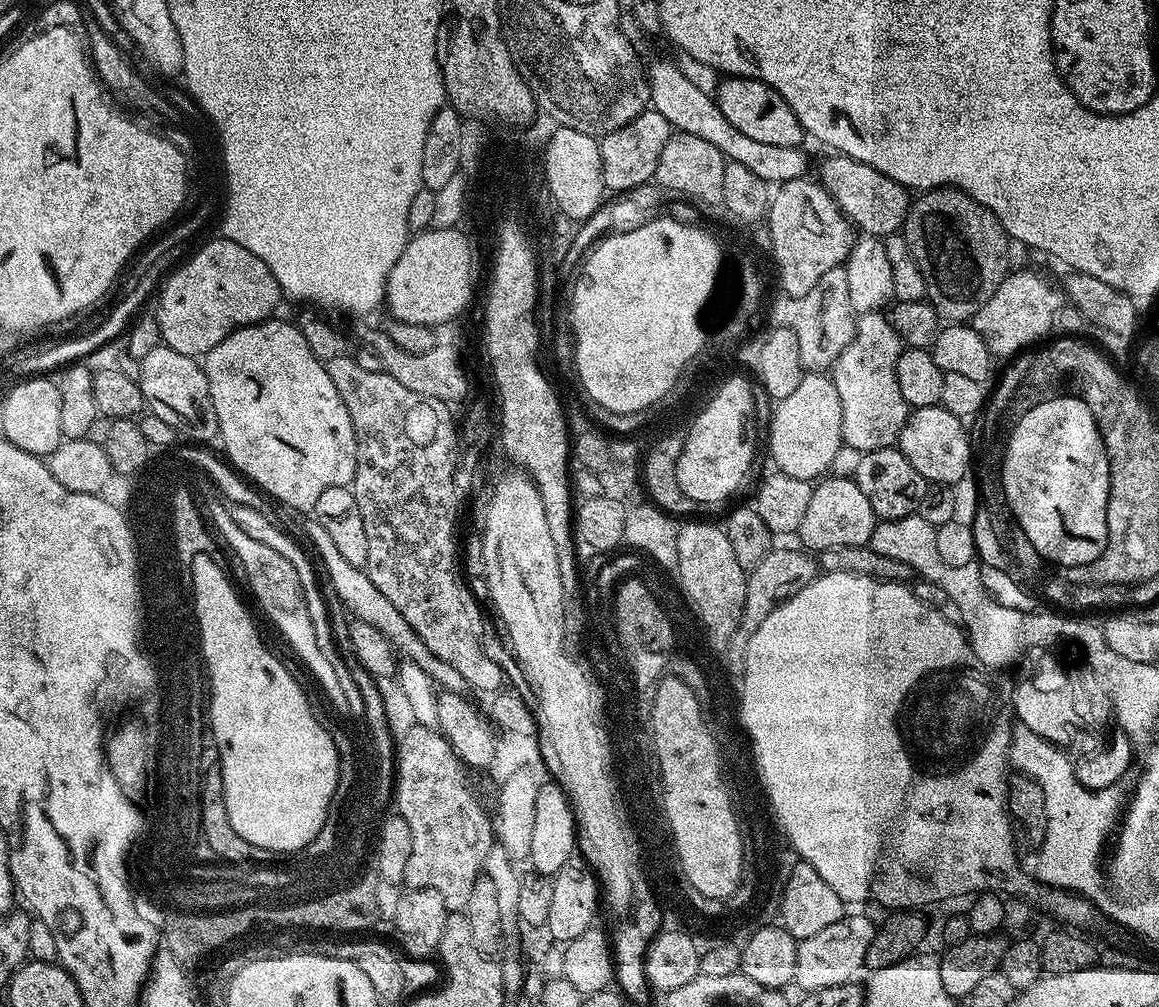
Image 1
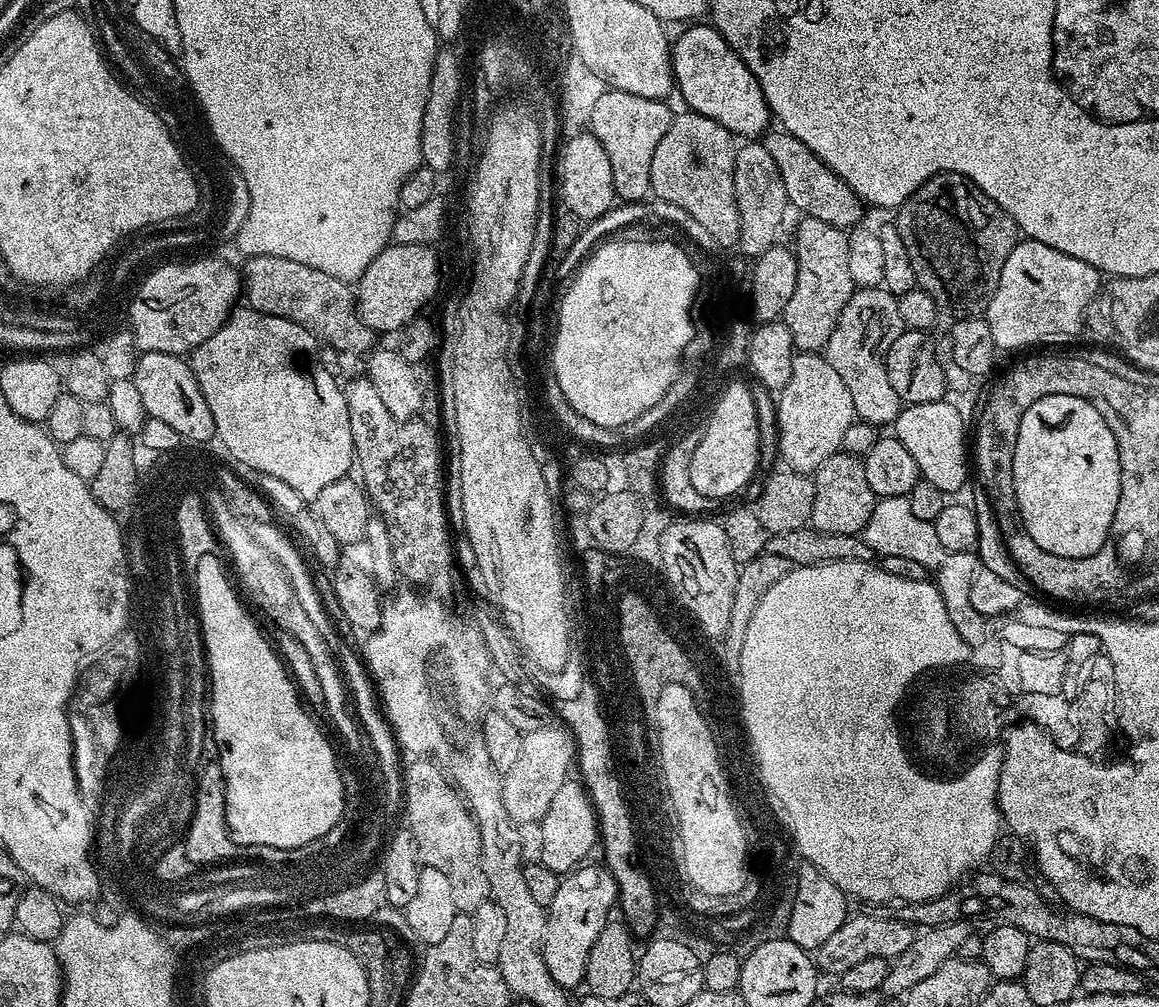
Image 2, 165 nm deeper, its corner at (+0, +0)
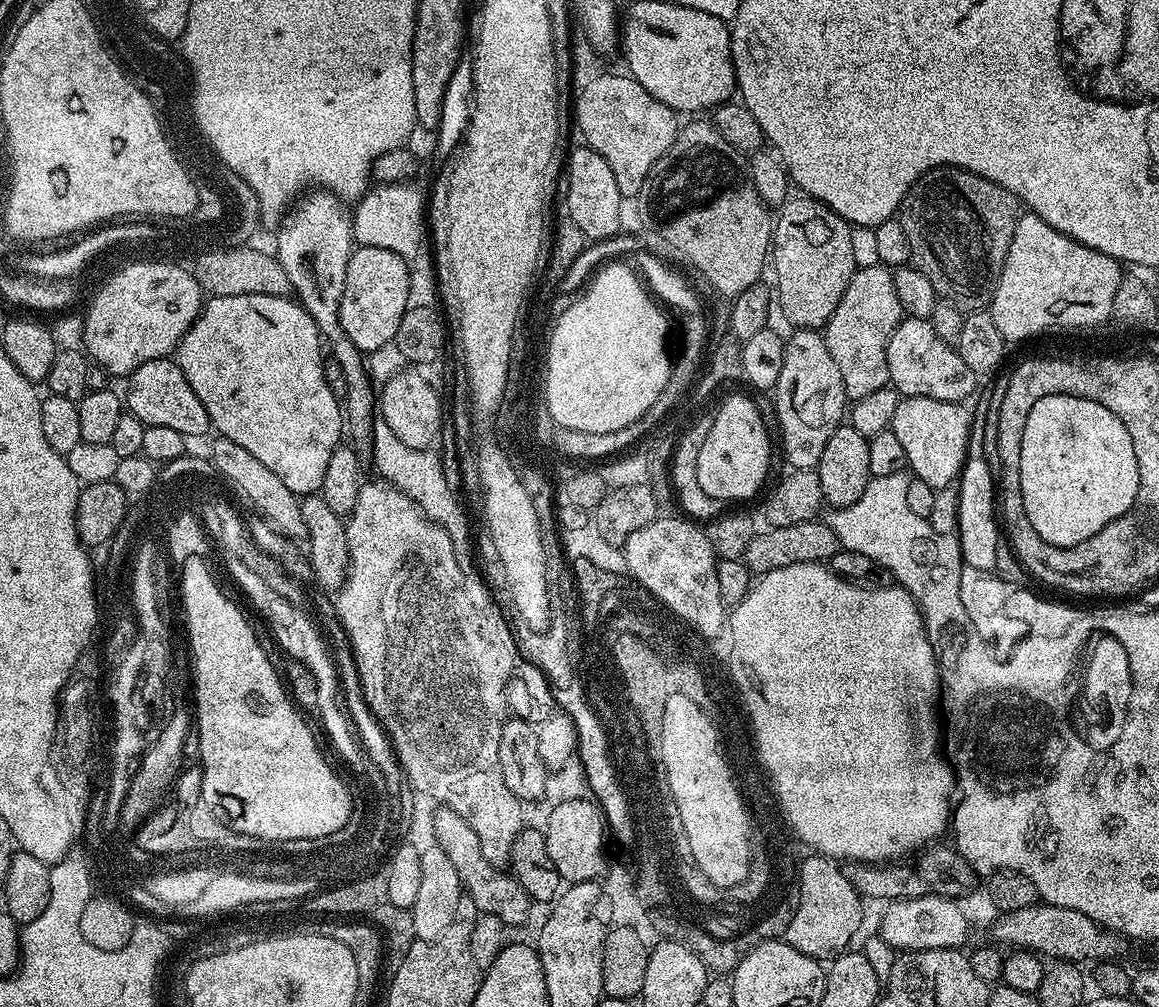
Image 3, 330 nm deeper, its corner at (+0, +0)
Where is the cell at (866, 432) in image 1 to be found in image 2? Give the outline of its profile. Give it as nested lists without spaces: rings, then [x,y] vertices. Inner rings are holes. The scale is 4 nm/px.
[[[884,287],[856,288],[850,302],[842,310],[828,344],[822,355],[834,366],[850,390],[850,402],[854,402],[856,420],[877,426],[895,425],[902,407],[894,386],[890,386],[890,374],[886,374],[886,358],[894,338],[905,332],[902,314],[898,314],[898,299]]]

